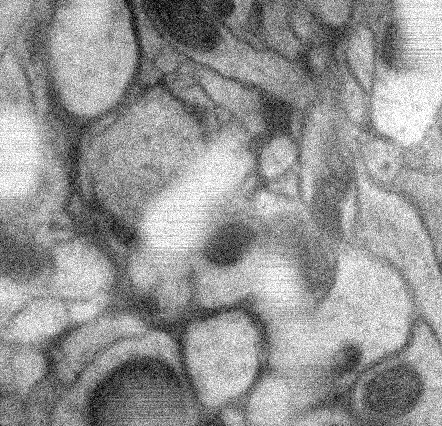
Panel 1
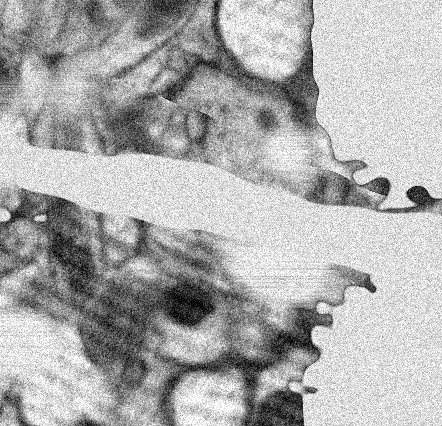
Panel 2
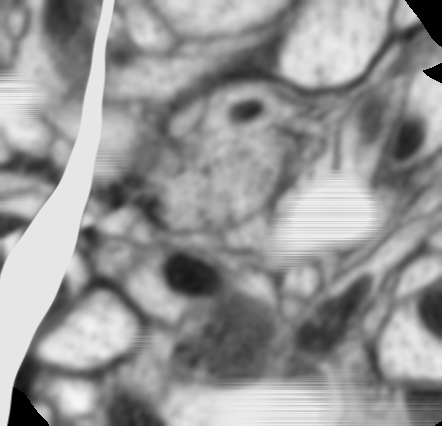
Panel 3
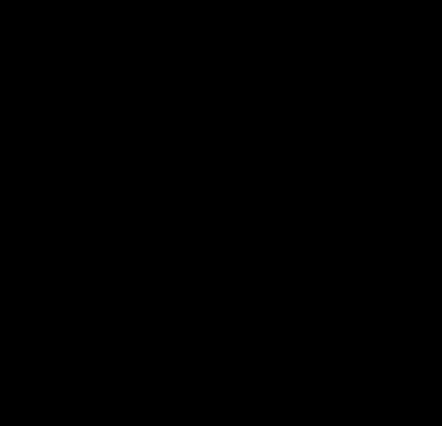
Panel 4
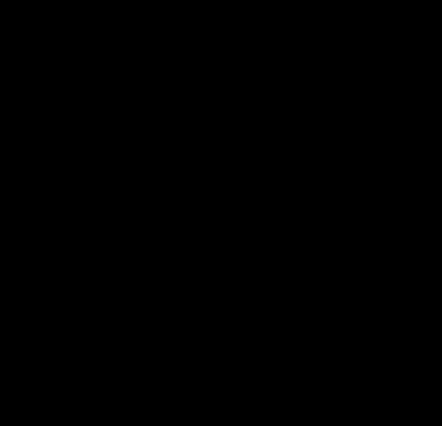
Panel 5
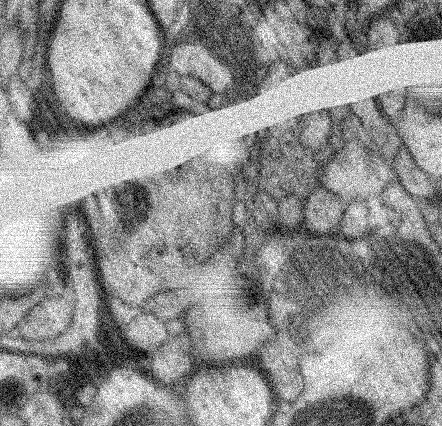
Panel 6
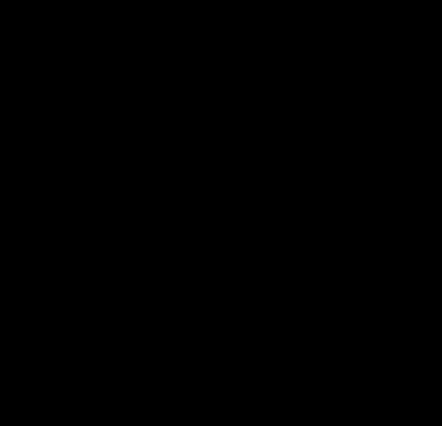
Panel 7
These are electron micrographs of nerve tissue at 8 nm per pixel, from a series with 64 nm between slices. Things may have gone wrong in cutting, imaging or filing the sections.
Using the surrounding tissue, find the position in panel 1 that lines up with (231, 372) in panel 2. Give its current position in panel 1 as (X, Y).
(194, 326)

